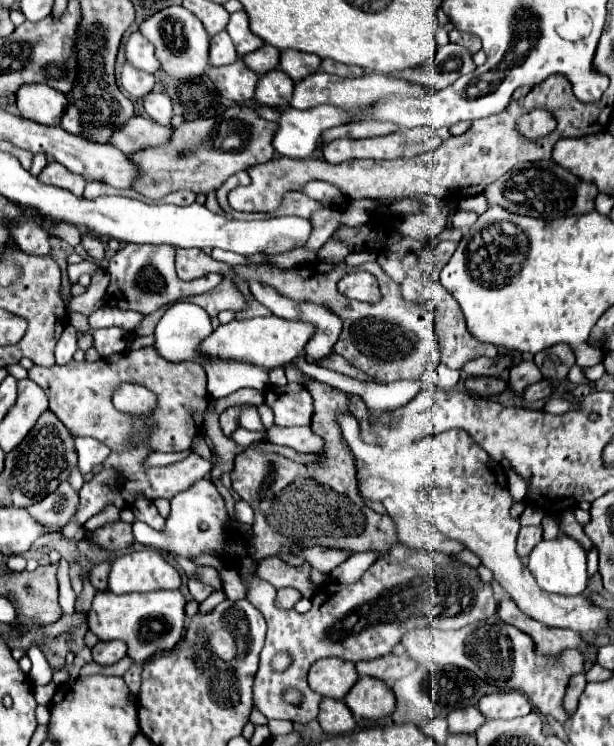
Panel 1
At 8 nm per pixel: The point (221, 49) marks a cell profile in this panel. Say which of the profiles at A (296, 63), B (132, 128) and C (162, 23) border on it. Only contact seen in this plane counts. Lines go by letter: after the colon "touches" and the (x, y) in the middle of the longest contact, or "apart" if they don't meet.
A: apart
B: apart
C: touches (208, 50)

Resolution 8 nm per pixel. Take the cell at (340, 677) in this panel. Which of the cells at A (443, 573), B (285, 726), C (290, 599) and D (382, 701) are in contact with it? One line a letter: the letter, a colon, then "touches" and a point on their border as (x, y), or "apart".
A: touches (316, 661)
B: apart
C: apart
D: touches (351, 688)

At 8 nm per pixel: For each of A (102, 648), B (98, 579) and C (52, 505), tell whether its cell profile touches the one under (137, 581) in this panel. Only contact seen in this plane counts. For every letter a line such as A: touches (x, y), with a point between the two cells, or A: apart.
A: apart
B: touches (107, 576)
C: apart

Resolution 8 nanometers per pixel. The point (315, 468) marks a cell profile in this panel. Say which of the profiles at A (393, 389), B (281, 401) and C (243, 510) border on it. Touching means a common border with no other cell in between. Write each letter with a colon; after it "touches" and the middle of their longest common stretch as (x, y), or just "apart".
A: touches (328, 384)
B: touches (312, 401)
C: touches (251, 507)

